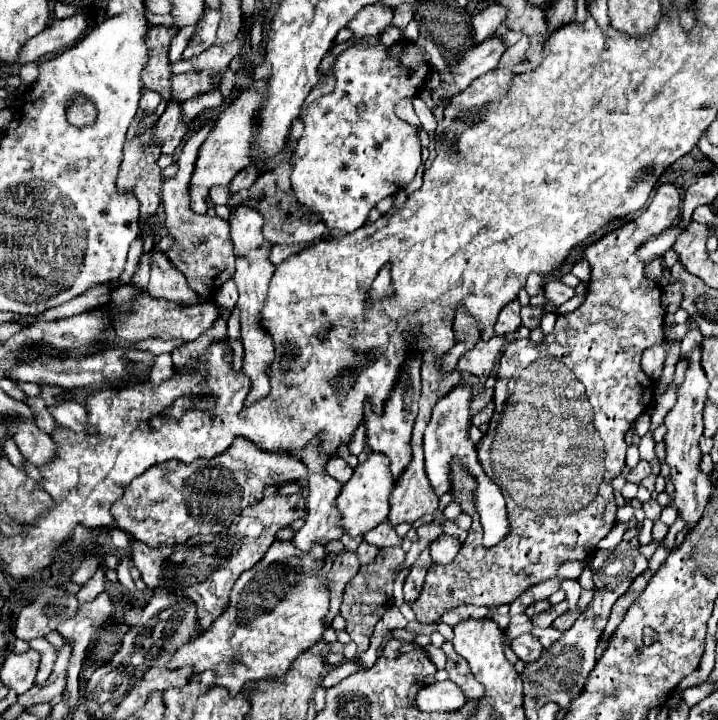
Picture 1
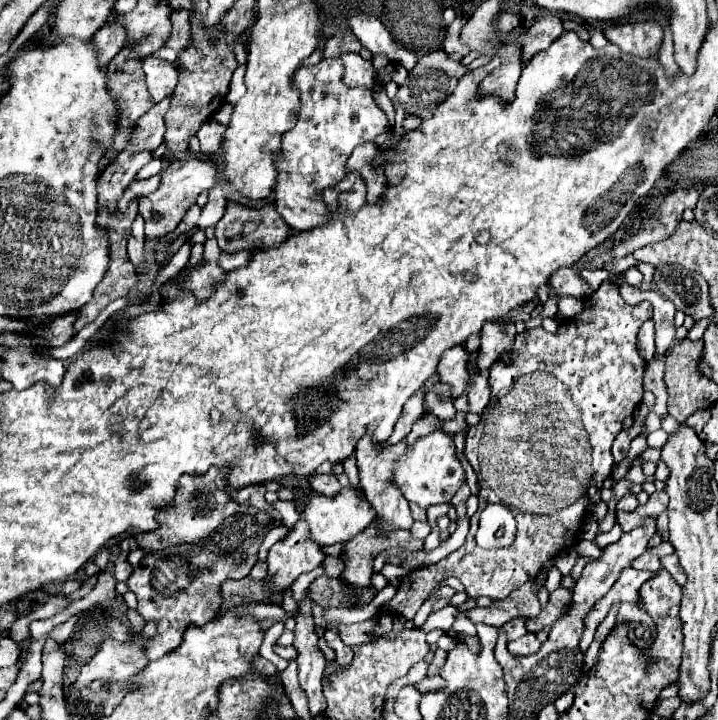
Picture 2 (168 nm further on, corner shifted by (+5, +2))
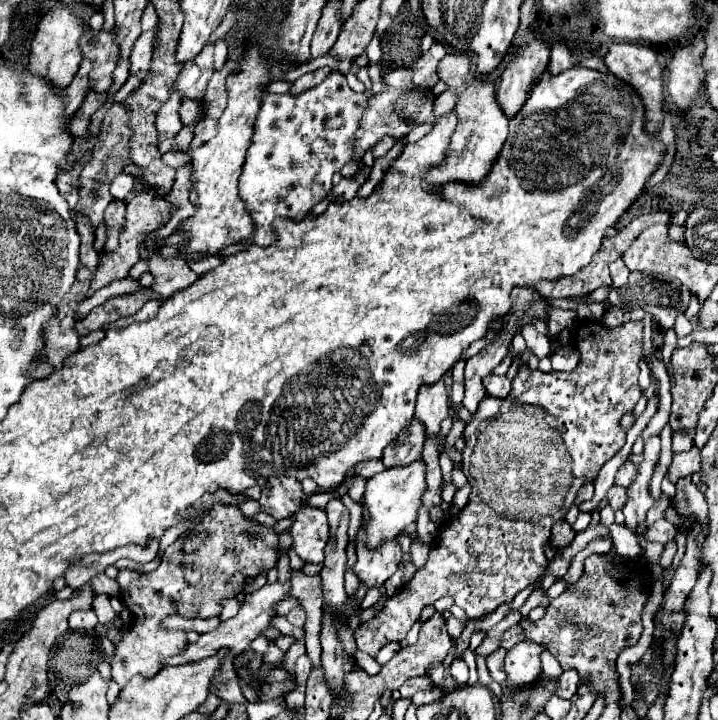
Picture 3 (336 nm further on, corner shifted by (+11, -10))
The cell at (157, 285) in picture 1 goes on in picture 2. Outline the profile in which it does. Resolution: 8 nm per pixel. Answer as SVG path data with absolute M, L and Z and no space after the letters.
M137 216L135 224L131 226L131 242L129 242L129 256L135 268L145 262L145 232L143 232L143 218Z

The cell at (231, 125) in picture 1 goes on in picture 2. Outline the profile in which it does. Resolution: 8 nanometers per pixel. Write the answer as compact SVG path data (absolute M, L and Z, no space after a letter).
M197 156L185 160L171 160L171 164L161 174L159 188L153 194L143 196L143 204L139 204L139 214L145 218L147 242L153 242L155 236L165 236L167 232L173 232L183 220L185 212L197 202L197 196L217 184L219 174L219 166L213 160L201 160Z

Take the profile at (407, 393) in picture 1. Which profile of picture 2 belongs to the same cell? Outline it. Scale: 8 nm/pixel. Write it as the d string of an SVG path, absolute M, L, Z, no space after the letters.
M367 428L367 434L363 436L363 440L359 440L357 450L355 450L355 458L357 458L357 468L359 468L359 480L361 480L361 488L367 496L367 500L371 502L371 506L377 510L377 518L381 520L381 526L385 530L395 530L395 528L411 528L413 518L411 518L411 510L409 510L409 502L407 498L401 494L399 486L391 480L393 476L393 468L397 464L397 460L405 454L407 444L405 440L393 444L393 446L385 446L385 444L377 444L373 442L373 428Z

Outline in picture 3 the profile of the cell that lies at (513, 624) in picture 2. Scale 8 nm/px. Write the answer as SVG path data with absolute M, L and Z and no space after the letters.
M497 648L495 652L491 652L487 656L487 666L489 666L489 674L495 682L503 684L505 682L505 672L503 672L503 658L505 658L505 650Z

